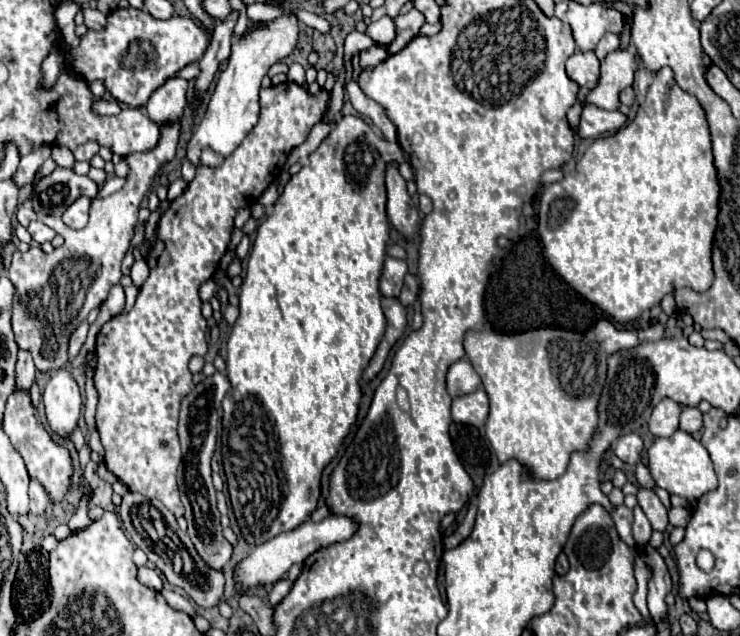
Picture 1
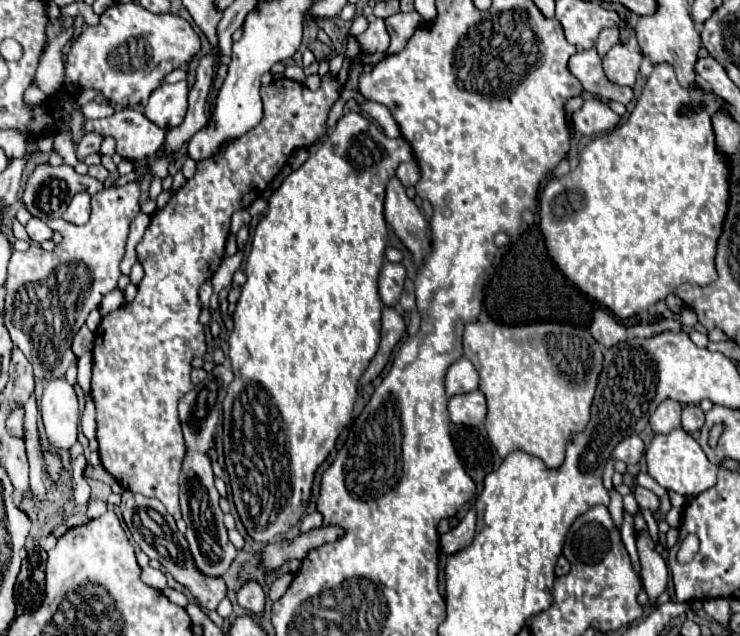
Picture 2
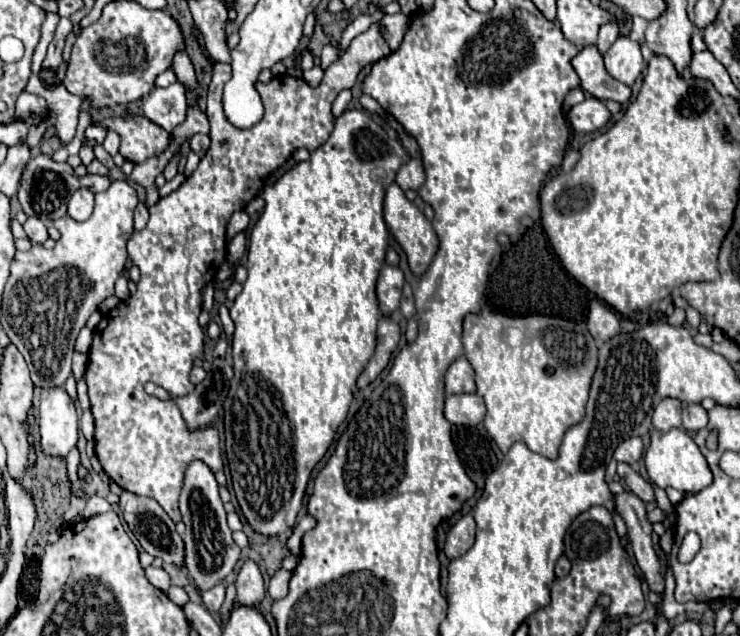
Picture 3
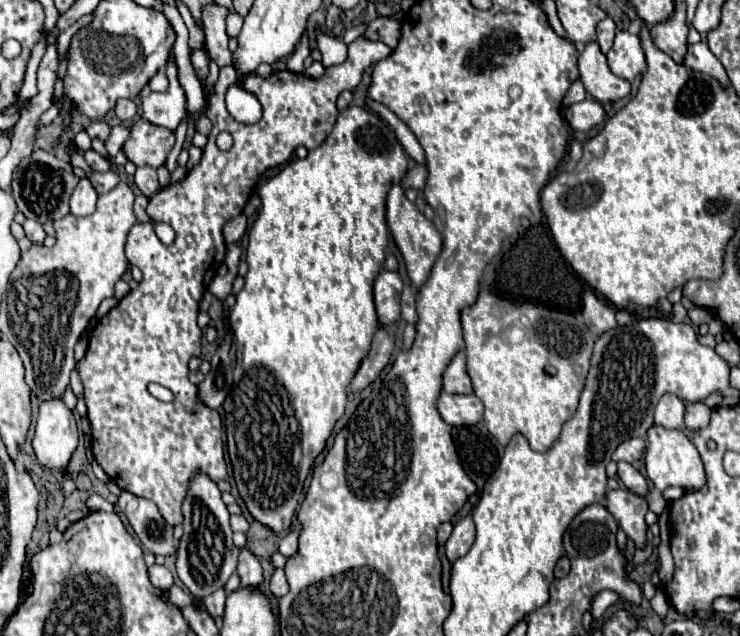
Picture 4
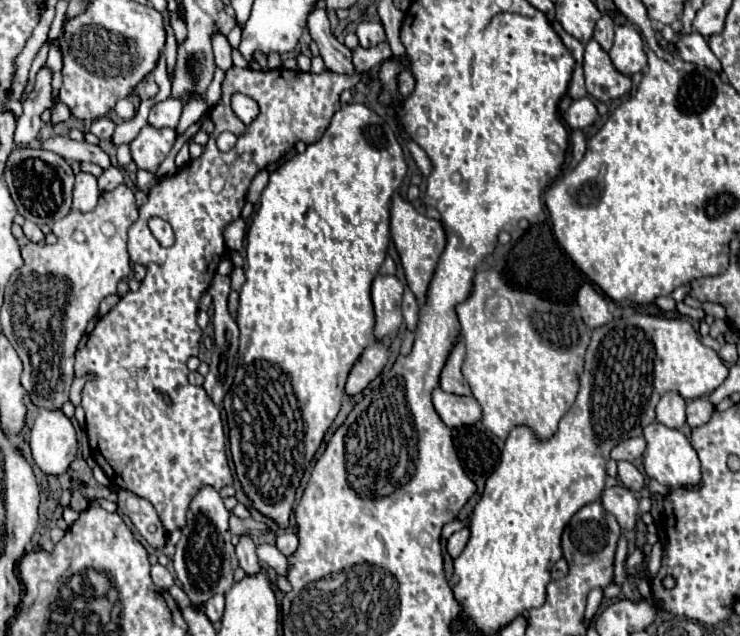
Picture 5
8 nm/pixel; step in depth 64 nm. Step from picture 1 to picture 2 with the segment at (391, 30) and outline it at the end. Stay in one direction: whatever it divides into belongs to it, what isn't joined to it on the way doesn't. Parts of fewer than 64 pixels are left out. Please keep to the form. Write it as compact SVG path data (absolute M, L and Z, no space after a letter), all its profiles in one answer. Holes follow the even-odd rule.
M374 20L370 22L368 30L360 36L356 36L356 42L358 42L358 48L360 52L356 56L350 58L350 68L360 64L362 62L362 56L366 54L374 54L374 52L388 52L388 44L390 44L390 36L386 32L386 24L384 20Z

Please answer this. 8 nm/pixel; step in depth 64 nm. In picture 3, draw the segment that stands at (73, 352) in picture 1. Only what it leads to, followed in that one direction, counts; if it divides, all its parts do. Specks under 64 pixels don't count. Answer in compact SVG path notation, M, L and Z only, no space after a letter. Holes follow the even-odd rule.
M84 326L84 328L80 330L80 334L78 334L76 350L80 350L80 352L88 352L88 350L90 350L90 344L92 344L92 330Z

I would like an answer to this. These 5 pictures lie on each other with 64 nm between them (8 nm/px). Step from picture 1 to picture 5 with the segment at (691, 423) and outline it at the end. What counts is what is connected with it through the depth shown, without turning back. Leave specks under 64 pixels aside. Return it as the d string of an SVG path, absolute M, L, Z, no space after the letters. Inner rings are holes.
M706 396L704 398L694 398L686 404L686 422L692 428L702 426L712 418L712 412L714 412L714 406Z

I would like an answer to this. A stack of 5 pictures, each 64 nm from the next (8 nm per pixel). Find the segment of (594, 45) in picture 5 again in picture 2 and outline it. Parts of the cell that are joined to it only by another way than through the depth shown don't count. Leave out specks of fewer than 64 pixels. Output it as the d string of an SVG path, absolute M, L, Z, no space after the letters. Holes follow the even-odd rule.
M594 48L576 52L570 58L568 68L582 82L586 92L590 92L602 100L618 100L622 104L628 104L634 98L632 88L610 84L610 80L606 78L606 74L602 70L602 58L598 56L598 52Z

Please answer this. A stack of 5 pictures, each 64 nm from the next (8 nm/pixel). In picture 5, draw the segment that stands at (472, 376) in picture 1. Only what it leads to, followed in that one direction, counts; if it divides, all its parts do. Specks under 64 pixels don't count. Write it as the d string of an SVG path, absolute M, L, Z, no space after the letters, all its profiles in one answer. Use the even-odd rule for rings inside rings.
M458 338L458 342L454 344L448 360L446 360L446 366L440 374L440 388L444 392L450 392L450 394L458 394L458 396L470 396L470 386L466 384L462 372L460 372L460 366L464 362L464 356L466 356L466 350L464 350L464 342L462 338Z

